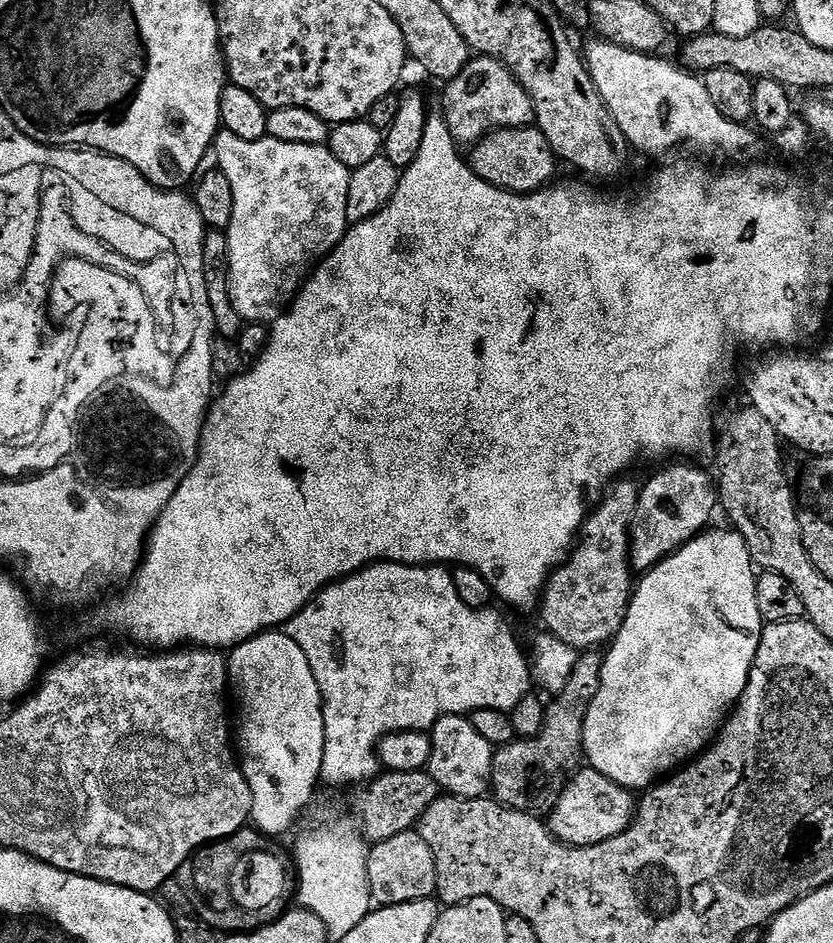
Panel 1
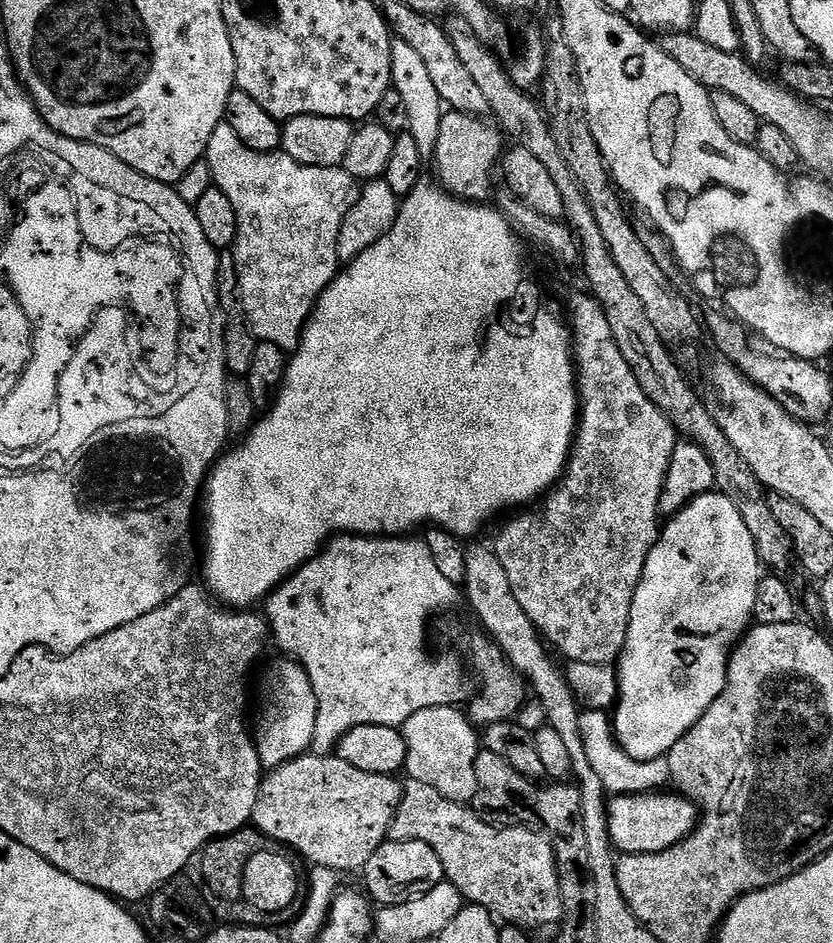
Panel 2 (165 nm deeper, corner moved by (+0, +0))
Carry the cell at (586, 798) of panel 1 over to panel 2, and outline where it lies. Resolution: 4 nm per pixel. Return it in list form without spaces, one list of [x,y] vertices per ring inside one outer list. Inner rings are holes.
[[[659,791],[645,795],[613,795],[608,806],[608,838],[617,853],[645,856],[670,850],[684,841],[696,828],[698,809],[679,794],[660,796]]]

